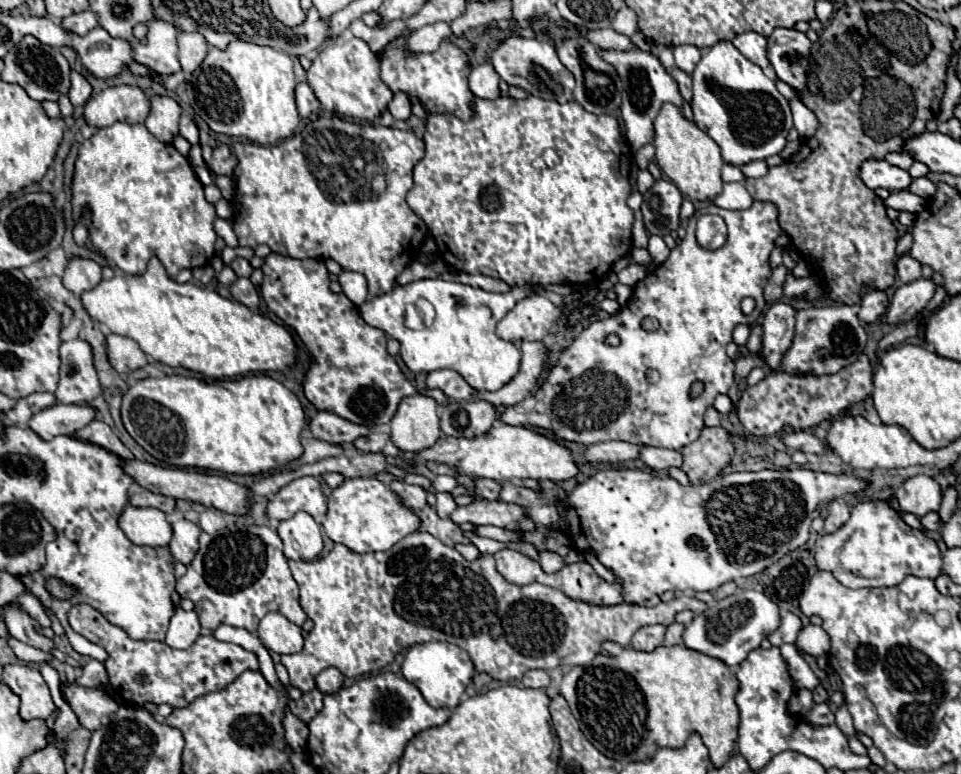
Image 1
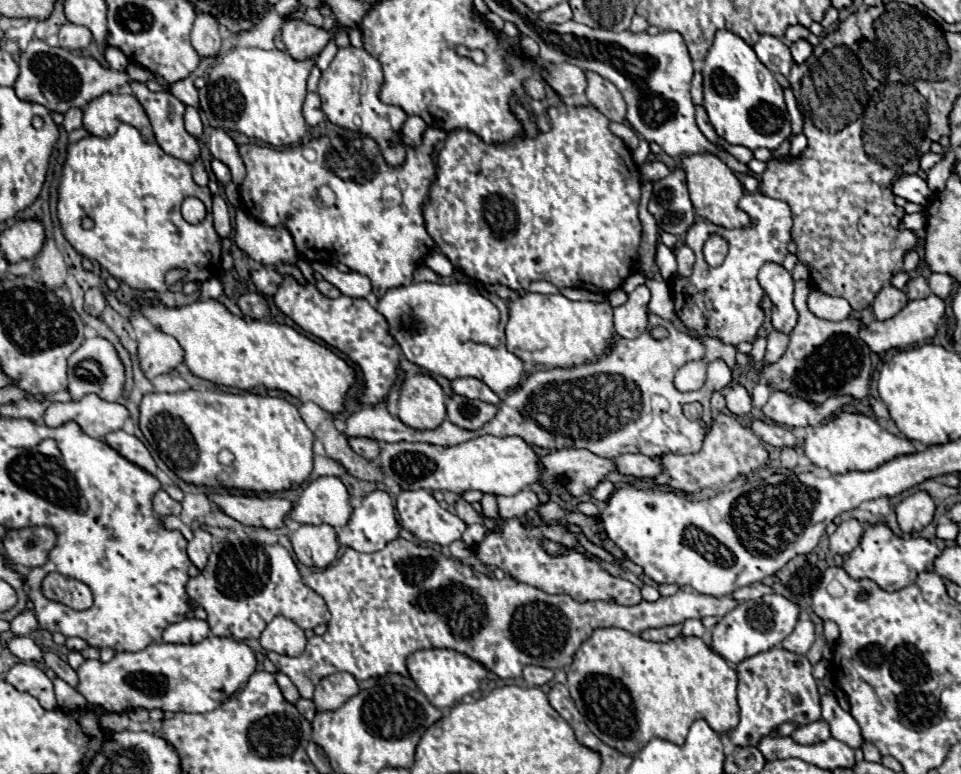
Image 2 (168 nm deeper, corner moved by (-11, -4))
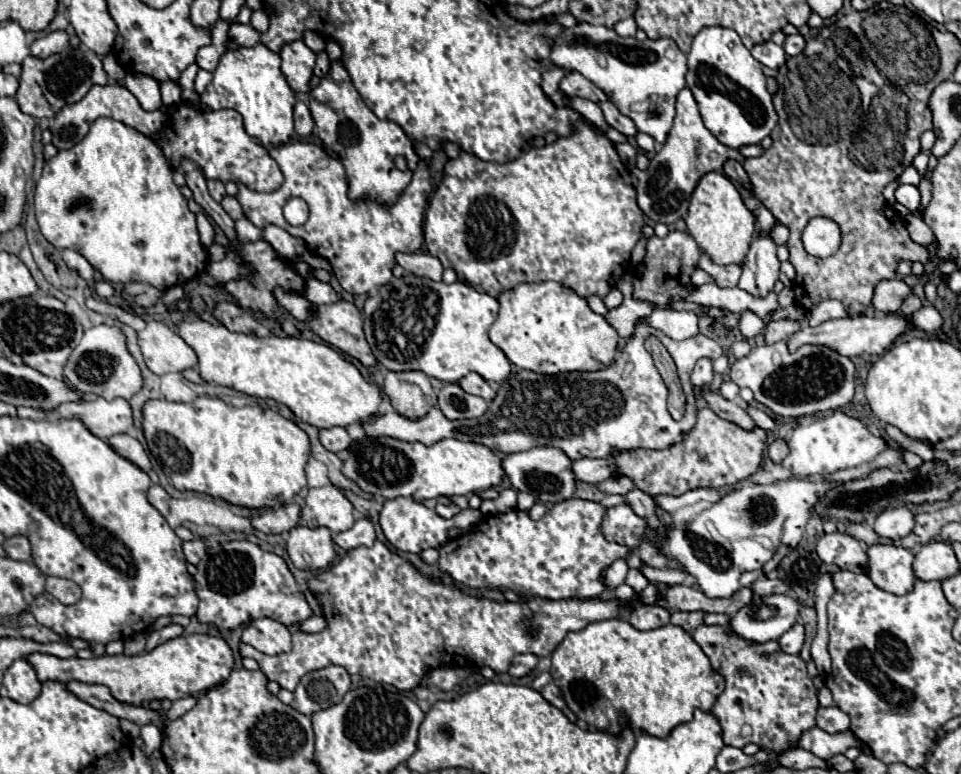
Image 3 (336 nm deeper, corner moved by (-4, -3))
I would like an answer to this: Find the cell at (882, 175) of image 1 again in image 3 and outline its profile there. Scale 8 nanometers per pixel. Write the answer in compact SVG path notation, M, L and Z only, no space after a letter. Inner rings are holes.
M899 185L897 191L895 191L895 197L909 211L917 211L919 209L919 189L915 185Z

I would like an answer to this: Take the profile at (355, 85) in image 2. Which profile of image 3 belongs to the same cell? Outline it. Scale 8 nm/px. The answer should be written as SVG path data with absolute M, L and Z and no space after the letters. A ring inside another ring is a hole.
M331 61L331 69L325 81L319 81L315 89L309 93L309 111L315 119L319 137L333 153L341 159L349 177L349 197L371 197L381 203L393 203L397 195L409 185L413 167L419 157L413 151L413 141L405 135L405 131L389 119L379 119L369 111L363 103L359 91L353 87L347 69L341 61ZM403 155L409 163L407 171L397 171L393 159Z

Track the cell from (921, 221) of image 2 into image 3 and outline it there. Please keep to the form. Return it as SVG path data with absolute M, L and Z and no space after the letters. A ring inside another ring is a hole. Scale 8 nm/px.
M909 213L909 215L905 217L905 225L907 225L907 231L909 231L911 239L916 243L926 247L934 241L933 232L923 223L921 217Z

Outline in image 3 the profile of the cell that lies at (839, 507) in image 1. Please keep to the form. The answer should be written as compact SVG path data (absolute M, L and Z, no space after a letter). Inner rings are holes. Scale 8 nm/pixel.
M835 531L831 535L819 537L817 555L827 565L837 565L841 569L863 573L867 567L865 547L867 545L863 541L857 541L849 533Z

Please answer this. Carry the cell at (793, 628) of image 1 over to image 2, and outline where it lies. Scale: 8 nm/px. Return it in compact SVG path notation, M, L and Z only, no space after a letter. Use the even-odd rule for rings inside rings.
M800 620L794 632L782 642L782 646L796 654L806 654L814 642L814 624L810 620Z

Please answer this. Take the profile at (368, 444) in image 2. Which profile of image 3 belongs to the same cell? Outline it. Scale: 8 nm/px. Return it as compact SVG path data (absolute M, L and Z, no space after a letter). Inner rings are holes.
M331 427L331 429L321 429L319 431L319 437L321 437L321 443L333 451L333 453L339 453L339 451L345 451L353 445L353 439L349 437L349 433L343 429L343 427Z

